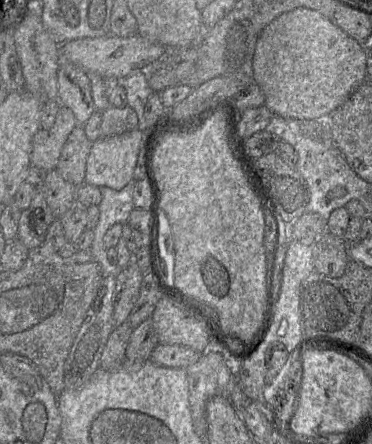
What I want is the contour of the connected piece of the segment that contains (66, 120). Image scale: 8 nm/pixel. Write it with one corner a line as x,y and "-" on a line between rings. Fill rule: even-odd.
61,105
53,126
48,130
40,128
33,137
31,166
46,171
56,169
62,148
77,124
73,111

